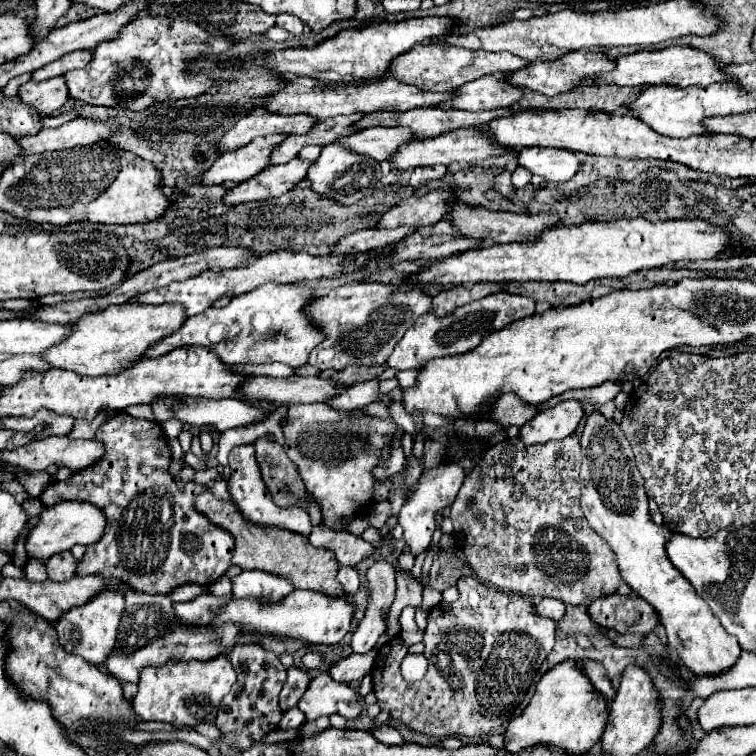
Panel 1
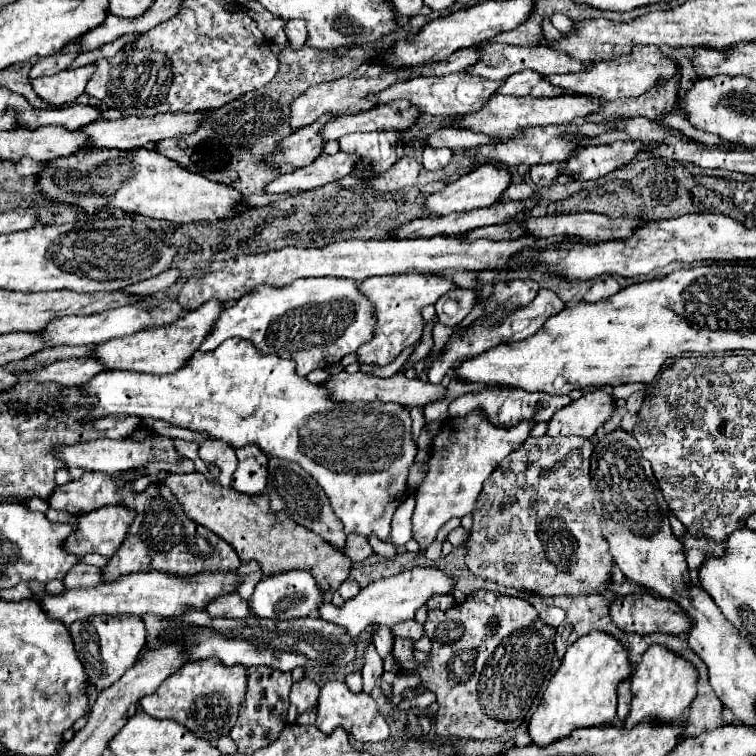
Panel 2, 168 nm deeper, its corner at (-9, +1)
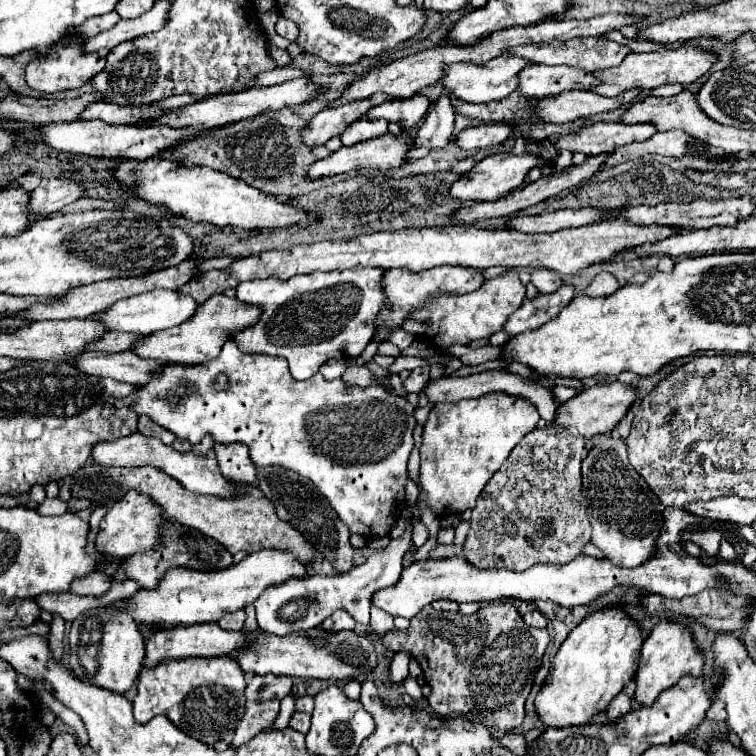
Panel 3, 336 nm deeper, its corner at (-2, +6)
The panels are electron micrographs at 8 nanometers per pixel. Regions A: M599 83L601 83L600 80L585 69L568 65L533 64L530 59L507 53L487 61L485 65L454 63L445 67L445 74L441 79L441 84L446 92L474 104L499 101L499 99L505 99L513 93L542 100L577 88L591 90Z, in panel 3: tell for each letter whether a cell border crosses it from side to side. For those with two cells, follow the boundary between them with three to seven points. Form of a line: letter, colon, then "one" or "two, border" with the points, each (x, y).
A: two, border (532, 64), (527, 66), (518, 75), (517, 92)

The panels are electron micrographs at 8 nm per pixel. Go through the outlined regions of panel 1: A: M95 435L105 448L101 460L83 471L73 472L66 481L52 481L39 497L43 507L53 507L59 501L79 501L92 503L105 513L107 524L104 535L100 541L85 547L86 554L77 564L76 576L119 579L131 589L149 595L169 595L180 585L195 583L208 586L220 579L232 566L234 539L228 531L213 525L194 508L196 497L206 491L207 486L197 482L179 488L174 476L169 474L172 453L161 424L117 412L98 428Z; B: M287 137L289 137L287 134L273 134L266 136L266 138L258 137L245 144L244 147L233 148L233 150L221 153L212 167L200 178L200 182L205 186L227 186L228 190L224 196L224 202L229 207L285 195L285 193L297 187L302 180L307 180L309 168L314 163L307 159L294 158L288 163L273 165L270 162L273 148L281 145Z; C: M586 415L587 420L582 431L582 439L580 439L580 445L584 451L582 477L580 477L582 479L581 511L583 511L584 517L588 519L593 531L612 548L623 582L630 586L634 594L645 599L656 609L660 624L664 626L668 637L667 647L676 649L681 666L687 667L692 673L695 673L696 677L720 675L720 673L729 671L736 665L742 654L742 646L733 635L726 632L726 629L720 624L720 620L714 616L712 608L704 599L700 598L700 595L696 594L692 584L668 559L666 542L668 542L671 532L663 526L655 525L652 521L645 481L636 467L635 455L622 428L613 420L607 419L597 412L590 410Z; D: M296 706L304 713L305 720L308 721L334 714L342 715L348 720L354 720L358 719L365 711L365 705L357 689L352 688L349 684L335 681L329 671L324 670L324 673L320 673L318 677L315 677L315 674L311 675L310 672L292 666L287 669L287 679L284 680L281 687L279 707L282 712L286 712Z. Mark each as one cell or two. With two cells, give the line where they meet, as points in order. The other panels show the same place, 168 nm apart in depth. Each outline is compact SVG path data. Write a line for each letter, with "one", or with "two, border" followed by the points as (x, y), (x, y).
A: one
B: two, border (272, 165), (250, 177), (228, 187)
C: one
D: two, border (312, 675), (305, 690), (297, 705)

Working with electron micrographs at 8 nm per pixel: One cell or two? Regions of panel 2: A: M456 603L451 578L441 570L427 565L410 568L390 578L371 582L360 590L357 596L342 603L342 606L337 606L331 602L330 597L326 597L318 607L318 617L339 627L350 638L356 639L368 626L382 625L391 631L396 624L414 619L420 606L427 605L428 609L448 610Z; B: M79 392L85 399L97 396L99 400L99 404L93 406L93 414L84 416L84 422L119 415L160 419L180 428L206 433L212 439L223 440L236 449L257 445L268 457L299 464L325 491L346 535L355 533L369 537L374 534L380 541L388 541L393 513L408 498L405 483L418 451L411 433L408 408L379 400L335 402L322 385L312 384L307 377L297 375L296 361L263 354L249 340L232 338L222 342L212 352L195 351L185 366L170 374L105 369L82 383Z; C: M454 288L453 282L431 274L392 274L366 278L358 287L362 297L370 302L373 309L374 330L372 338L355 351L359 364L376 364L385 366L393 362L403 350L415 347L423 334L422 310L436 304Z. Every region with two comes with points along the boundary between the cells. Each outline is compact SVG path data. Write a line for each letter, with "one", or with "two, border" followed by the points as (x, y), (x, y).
A: two, border (452, 593), (435, 593), (426, 604)
B: one
C: one

